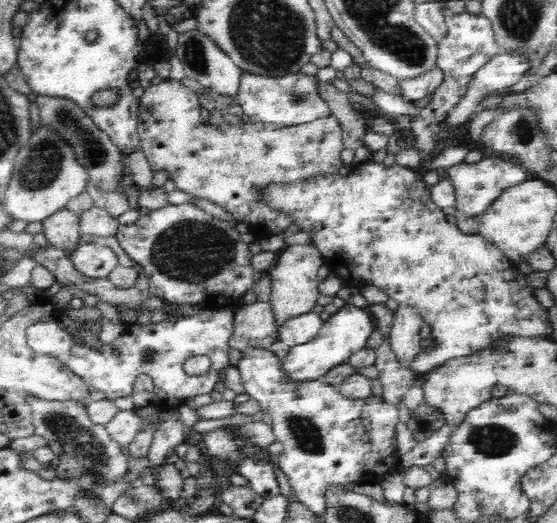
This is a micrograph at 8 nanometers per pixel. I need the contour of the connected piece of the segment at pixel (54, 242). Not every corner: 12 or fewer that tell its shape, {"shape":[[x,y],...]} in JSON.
{"shape":[[63,209],[44,219],[50,246],[68,251],[80,239],[79,216]]}

